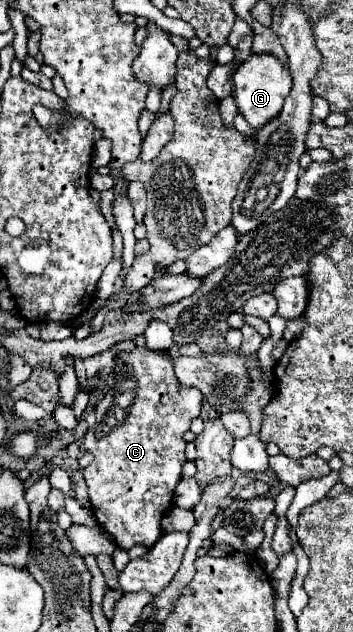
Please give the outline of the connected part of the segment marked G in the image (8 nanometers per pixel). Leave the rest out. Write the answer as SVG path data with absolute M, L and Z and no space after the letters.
M253 54L249 56L249 60L245 60L241 64L241 68L237 68L237 72L233 74L233 82L235 82L235 106L237 112L253 126L253 128L261 128L267 122L271 122L283 108L283 100L289 96L291 92L291 74L289 70L273 56L269 54Z

